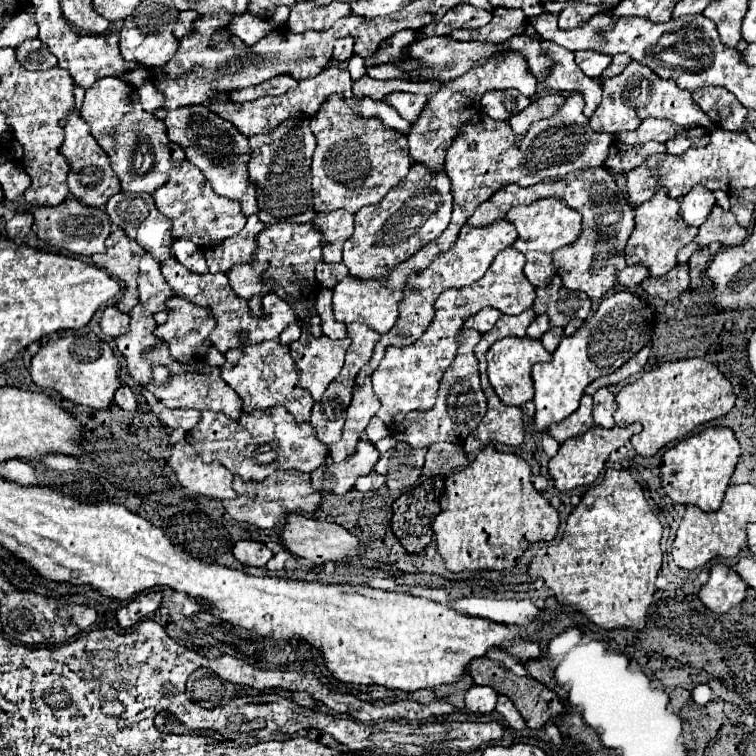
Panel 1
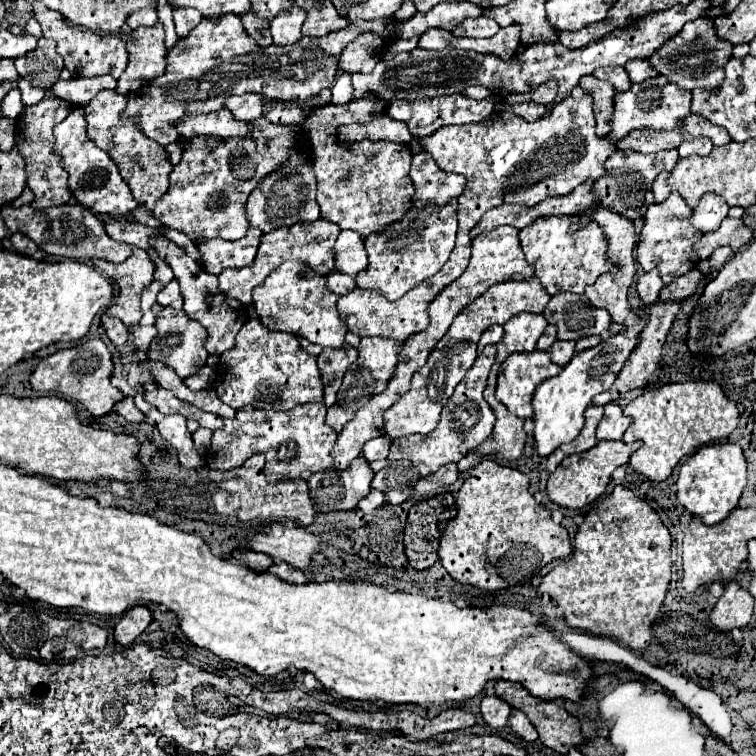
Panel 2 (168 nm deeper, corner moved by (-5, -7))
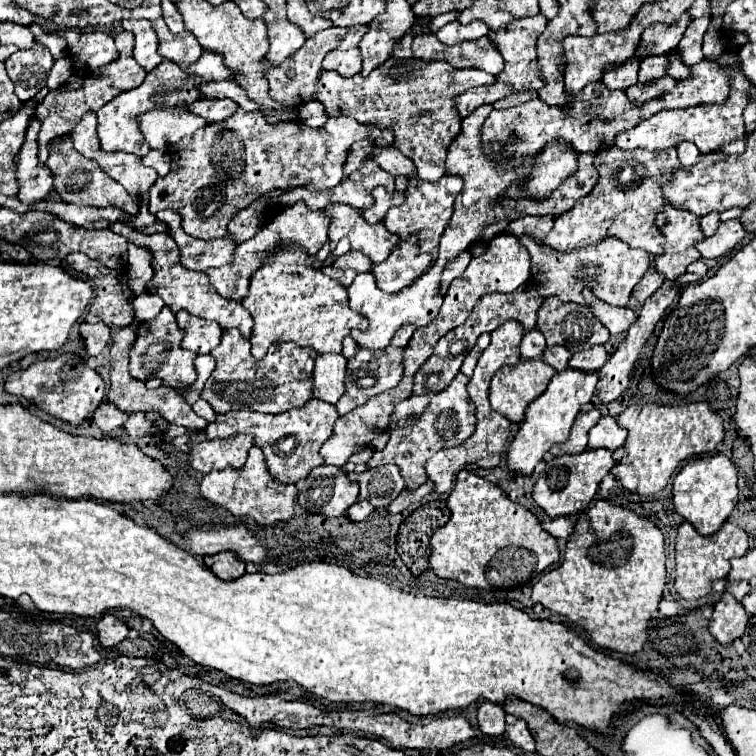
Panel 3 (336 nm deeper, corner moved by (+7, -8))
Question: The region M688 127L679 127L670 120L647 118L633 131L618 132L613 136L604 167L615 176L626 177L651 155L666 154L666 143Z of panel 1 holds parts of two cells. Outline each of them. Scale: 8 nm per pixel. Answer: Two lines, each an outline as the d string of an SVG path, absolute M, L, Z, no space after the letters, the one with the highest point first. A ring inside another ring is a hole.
M650 117L643 120L639 128L633 131L618 132L613 136L613 140L632 147L642 146L649 141L666 144L667 141L675 138L678 133L688 129L688 127L679 127L670 120Z
M613 140L604 167L610 175L626 177L627 173L634 168L638 168L649 156L666 153L666 144L659 142L649 141L642 146L632 147Z

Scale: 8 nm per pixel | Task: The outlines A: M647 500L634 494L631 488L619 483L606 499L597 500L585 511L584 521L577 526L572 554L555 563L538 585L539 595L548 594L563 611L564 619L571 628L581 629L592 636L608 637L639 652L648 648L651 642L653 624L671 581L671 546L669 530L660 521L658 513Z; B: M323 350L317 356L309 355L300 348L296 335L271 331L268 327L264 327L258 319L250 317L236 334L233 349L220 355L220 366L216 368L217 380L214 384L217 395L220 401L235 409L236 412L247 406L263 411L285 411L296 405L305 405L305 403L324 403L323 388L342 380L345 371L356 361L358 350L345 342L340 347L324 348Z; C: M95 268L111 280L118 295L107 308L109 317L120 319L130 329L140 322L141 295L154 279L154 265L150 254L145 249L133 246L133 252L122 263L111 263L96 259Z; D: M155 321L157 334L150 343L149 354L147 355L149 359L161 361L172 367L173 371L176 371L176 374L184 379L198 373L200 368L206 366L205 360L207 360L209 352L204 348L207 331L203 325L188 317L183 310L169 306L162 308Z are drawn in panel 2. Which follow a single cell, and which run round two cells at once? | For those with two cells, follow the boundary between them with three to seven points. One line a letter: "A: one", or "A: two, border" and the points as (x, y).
A: one
B: two, border (317, 356), (316, 365), (319, 370), (320, 384), (323, 387)
C: one
D: one

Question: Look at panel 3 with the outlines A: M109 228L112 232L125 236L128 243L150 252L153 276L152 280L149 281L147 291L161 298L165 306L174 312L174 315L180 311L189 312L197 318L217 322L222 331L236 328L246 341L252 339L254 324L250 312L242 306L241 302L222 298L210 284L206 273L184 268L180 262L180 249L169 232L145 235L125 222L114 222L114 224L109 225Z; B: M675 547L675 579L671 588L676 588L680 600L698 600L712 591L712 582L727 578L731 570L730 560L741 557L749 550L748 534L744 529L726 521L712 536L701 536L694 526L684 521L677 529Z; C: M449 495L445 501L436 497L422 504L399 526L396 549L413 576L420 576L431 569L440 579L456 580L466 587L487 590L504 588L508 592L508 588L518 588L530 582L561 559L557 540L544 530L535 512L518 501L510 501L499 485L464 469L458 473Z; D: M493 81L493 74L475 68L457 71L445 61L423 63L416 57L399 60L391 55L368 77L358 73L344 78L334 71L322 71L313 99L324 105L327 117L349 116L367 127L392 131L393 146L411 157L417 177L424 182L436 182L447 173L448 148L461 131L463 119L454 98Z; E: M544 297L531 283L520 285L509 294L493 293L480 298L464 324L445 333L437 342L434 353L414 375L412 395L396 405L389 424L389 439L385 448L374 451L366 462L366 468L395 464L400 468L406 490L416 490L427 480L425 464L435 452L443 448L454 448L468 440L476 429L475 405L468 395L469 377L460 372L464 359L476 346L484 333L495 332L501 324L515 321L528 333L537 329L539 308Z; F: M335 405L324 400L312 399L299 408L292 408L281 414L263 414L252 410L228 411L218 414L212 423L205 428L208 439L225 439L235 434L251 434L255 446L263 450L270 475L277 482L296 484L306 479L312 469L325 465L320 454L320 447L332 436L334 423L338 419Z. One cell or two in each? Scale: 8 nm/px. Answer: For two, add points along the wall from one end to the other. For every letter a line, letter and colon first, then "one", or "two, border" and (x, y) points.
A: one
B: one
C: two, border (445, 501), (450, 515), (429, 540), (429, 568)
D: one
E: two, border (460, 372), (431, 398), (423, 411), (416, 415), (404, 416), (389, 431)
F: one

